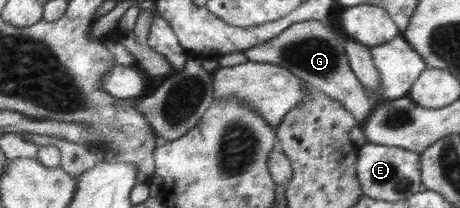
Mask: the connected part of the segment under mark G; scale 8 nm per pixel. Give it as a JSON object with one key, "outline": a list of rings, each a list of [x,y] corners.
{"outline":[[[306,20],[288,26],[278,36],[243,53],[248,61],[275,64],[288,69],[301,81],[340,102],[354,115],[356,125],[362,126],[377,104],[376,100],[370,100],[362,83],[352,72],[344,45],[346,37],[342,32],[337,32],[323,20]]]}

